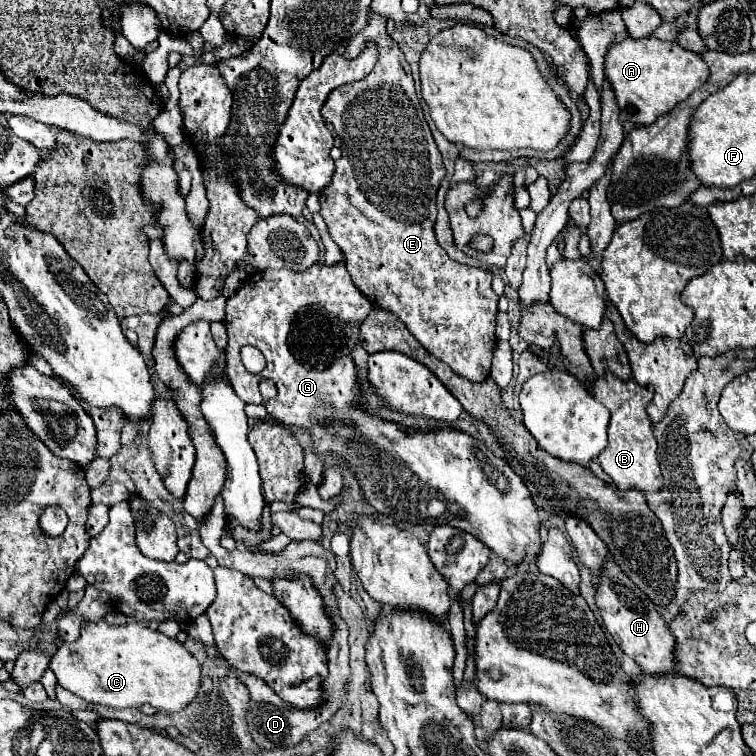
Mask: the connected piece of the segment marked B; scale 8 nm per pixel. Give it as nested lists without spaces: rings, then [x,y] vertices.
[[[610,370],[592,382],[586,382],[594,398],[610,410],[608,424],[608,446],[598,456],[604,472],[614,480],[618,490],[640,490],[658,492],[662,488],[662,472],[656,460],[656,438],[652,434],[652,422],[646,408],[654,396],[651,385],[640,386],[634,380],[620,380]]]

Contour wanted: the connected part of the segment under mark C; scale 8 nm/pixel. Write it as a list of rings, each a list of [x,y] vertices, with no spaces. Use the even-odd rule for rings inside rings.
[[[82,620],[80,624],[80,636],[78,640],[74,642],[62,642],[58,646],[58,650],[54,652],[54,656],[50,658],[50,670],[56,674],[56,680],[62,688],[70,690],[72,694],[84,698],[86,702],[92,702],[92,704],[102,704],[102,706],[110,706],[110,708],[140,708],[142,704],[150,704],[154,706],[156,710],[164,710],[164,712],[174,712],[174,710],[182,710],[186,704],[190,704],[194,698],[196,698],[196,692],[200,688],[200,664],[198,660],[178,642],[178,640],[172,640],[168,636],[164,636],[162,632],[158,630],[152,630],[150,626],[144,626],[142,622],[128,622],[124,626],[110,626],[106,624],[104,620],[100,622],[90,622],[90,620]]]

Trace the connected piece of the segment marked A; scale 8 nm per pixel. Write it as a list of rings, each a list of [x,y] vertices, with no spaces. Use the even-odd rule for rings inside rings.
[[[654,36],[640,40],[624,38],[620,44],[612,44],[606,54],[604,72],[616,92],[616,100],[624,116],[622,120],[632,122],[634,126],[656,122],[658,116],[668,114],[678,102],[684,102],[710,76],[700,54],[686,50],[676,42],[662,42]]]

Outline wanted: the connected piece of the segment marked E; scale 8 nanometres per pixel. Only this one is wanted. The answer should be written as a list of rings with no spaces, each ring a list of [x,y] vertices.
[[[370,10],[370,22],[366,26],[366,30],[360,30],[358,34],[354,34],[354,38],[350,38],[348,42],[348,48],[344,50],[344,56],[348,54],[358,54],[358,50],[362,50],[362,42],[368,40],[368,34],[374,34],[376,42],[378,42],[378,50],[380,50],[380,58],[374,66],[374,70],[358,80],[358,82],[348,82],[348,84],[342,84],[338,88],[334,88],[330,92],[330,98],[324,102],[322,106],[322,116],[326,120],[332,122],[332,128],[336,132],[336,144],[338,148],[342,150],[342,156],[338,160],[334,160],[334,178],[330,182],[330,186],[326,186],[326,190],[322,190],[320,194],[320,214],[330,230],[330,236],[332,240],[340,246],[340,250],[344,252],[346,256],[346,268],[352,276],[352,282],[356,284],[356,288],[376,306],[384,308],[384,310],[390,310],[394,312],[404,324],[406,328],[414,334],[414,338],[438,360],[442,360],[444,364],[448,364],[452,368],[452,372],[456,372],[458,376],[462,378],[468,378],[472,382],[480,382],[484,378],[488,378],[490,374],[490,362],[492,362],[492,352],[494,352],[494,346],[496,346],[496,334],[494,334],[494,320],[496,320],[496,314],[498,314],[498,296],[496,292],[492,290],[492,274],[484,268],[472,268],[472,266],[466,266],[466,264],[458,264],[454,260],[448,258],[448,254],[438,246],[436,238],[434,238],[434,222],[436,222],[436,192],[438,192],[438,186],[446,174],[444,166],[442,166],[442,156],[436,148],[436,142],[430,134],[430,128],[424,120],[424,112],[422,112],[422,106],[416,98],[416,92],[414,92],[414,80],[412,80],[412,74],[410,74],[410,64],[406,62],[402,50],[398,48],[396,40],[386,32],[386,18],[372,12]]]

